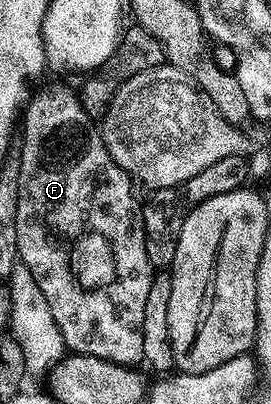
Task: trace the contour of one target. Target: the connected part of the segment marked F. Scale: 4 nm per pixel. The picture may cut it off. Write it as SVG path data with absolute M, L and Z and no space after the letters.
M48 90L45 94L37 93L28 103L22 114L22 134L24 143L20 146L20 175L18 176L18 252L19 261L33 273L34 280L49 301L50 310L54 314L55 323L61 329L65 347L73 354L89 354L102 360L117 362L120 366L132 366L143 359L142 352L142 316L146 312L146 296L150 293L150 284L154 277L154 267L146 256L146 240L144 239L144 219L142 206L136 203L136 194L132 191L133 179L126 171L118 168L108 152L104 150L104 142L99 133L89 125L88 113L75 93L68 90Z

